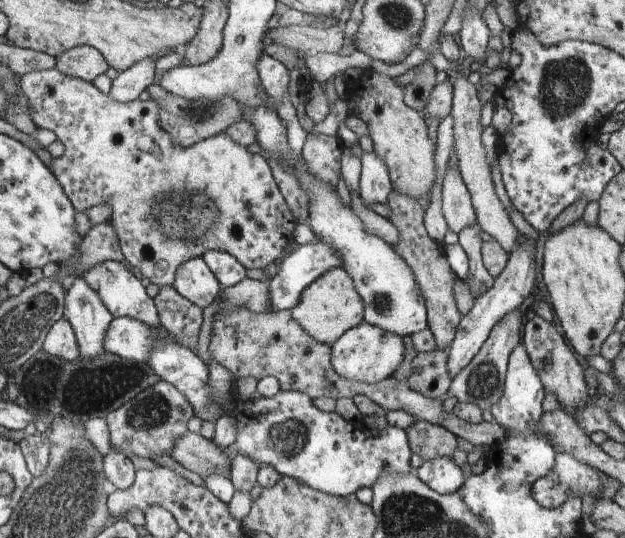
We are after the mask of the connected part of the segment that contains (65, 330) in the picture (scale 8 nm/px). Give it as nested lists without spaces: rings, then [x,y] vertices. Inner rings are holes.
[[[62,317],[46,334],[43,348],[48,354],[56,354],[64,360],[74,360],[80,356],[80,347],[74,328]]]

